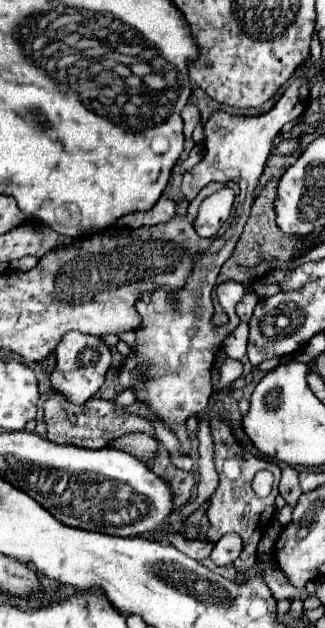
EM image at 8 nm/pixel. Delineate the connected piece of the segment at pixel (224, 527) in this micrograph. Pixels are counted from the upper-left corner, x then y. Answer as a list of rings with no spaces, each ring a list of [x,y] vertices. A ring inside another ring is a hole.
[[[214,417],[210,421],[210,431],[212,431],[212,439],[214,439],[214,465],[216,465],[220,483],[218,483],[216,491],[212,493],[212,497],[210,497],[210,505],[208,505],[208,511],[206,511],[208,521],[210,521],[210,527],[206,531],[206,539],[210,543],[216,543],[226,533],[238,533],[242,537],[244,549],[242,549],[240,557],[234,561],[234,569],[236,569],[236,579],[234,581],[238,585],[242,585],[242,583],[246,583],[246,571],[250,571],[256,565],[256,547],[258,547],[258,541],[262,539],[264,531],[268,529],[270,521],[274,519],[274,509],[276,509],[274,507],[274,499],[278,495],[278,481],[280,481],[282,471],[274,463],[264,461],[260,457],[254,457],[254,455],[246,453],[236,443],[236,439],[232,437],[228,423],[222,421],[220,417]],[[260,469],[268,469],[268,471],[274,473],[274,489],[272,489],[272,493],[266,499],[256,497],[256,493],[250,487],[254,475]]]

